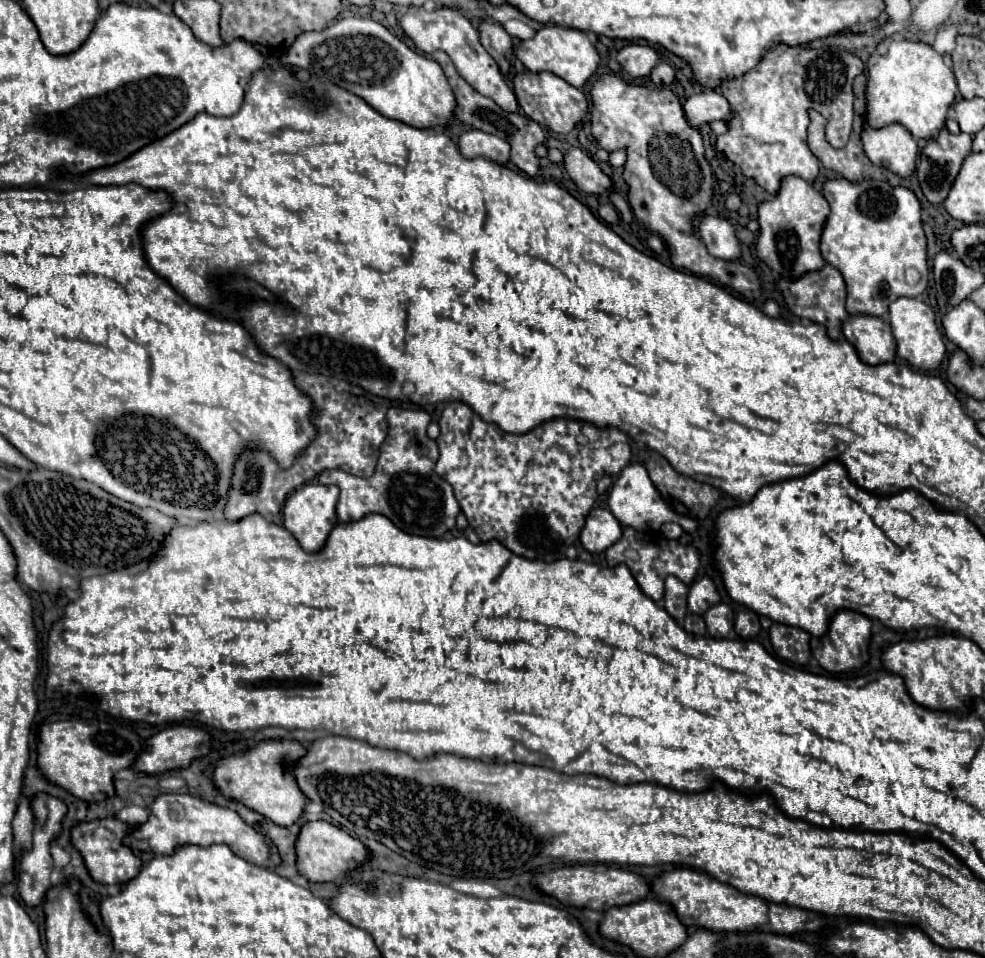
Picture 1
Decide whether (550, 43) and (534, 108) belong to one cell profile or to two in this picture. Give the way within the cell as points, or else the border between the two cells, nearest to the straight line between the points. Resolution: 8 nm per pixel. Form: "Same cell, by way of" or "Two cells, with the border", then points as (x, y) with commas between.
Two cells, with the border (527, 71), (532, 73), (549, 71), (564, 79), (566, 83), (570, 83), (572, 87), (581, 89)

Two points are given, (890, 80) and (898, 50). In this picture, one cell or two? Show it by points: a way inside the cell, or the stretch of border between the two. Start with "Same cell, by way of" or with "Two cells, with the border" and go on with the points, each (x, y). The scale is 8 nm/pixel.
Same cell, by way of (888, 79)

